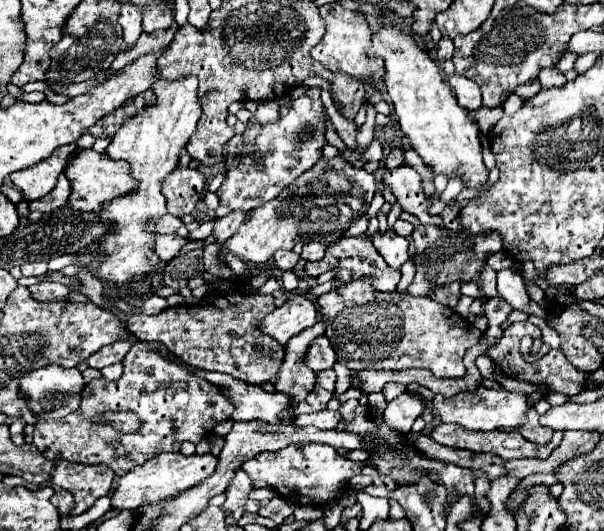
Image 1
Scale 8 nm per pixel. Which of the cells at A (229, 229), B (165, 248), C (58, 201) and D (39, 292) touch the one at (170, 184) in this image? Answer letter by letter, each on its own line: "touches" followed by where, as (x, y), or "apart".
A: apart
B: apart
C: apart
D: apart

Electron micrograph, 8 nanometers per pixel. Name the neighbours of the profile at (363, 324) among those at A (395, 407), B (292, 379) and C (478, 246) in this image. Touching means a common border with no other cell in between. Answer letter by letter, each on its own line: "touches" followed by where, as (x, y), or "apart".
A: apart
B: touches (324, 325)
C: touches (417, 296)

